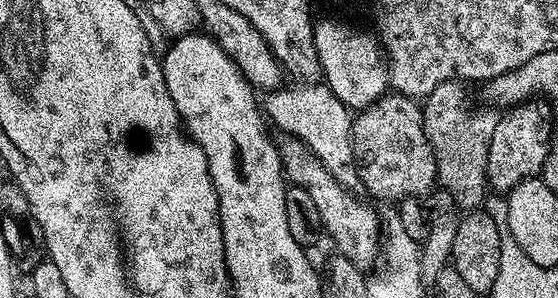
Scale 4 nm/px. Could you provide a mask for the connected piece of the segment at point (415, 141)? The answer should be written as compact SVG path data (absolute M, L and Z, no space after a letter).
M387 92L377 102L362 109L353 119L353 158L357 161L360 185L365 185L375 197L389 202L385 204L399 204L404 198L422 197L437 186L437 161L423 130L421 107L422 103L418 99Z

